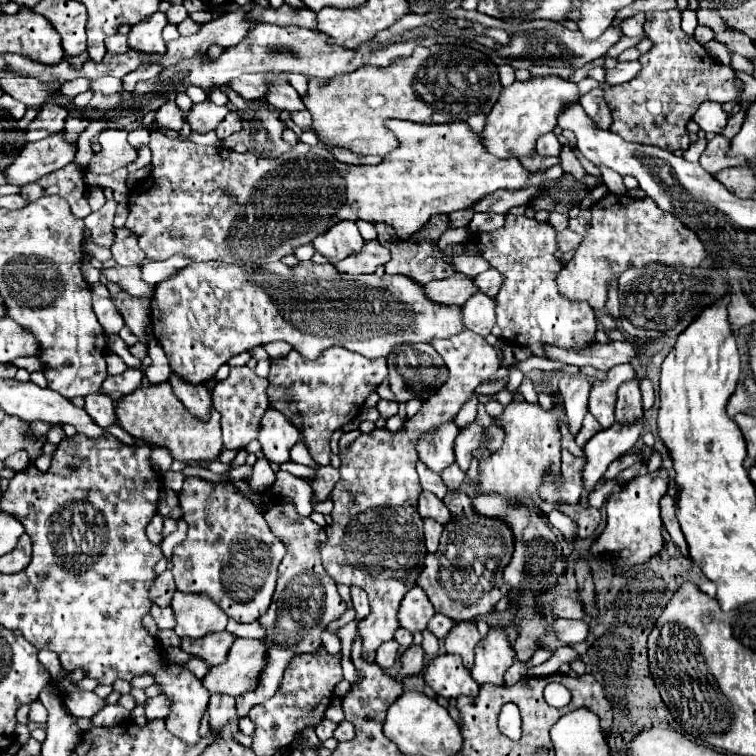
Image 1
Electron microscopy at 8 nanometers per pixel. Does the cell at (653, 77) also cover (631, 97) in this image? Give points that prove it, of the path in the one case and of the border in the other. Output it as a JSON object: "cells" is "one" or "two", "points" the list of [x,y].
{"cells":"one","points":[[635,97]]}

